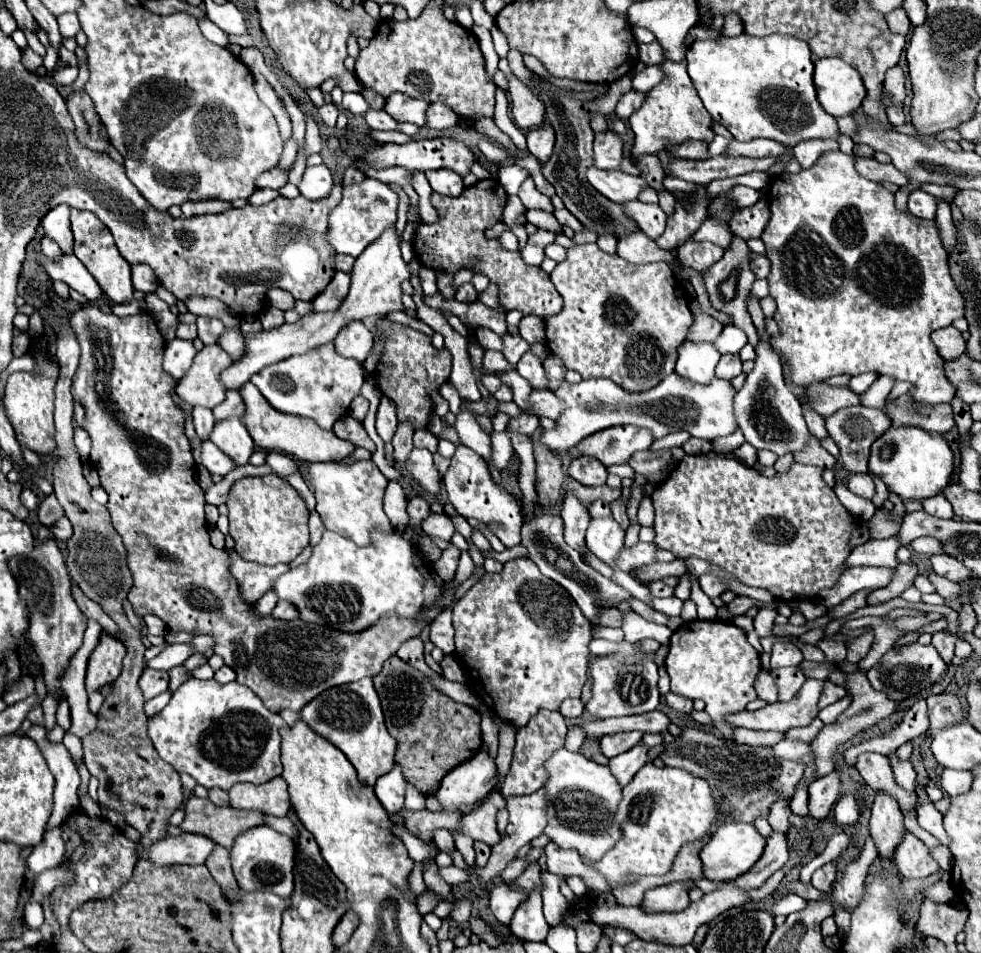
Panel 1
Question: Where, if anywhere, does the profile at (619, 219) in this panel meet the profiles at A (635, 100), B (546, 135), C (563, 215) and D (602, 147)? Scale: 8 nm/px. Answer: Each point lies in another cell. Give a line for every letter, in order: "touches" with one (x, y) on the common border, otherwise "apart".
A: touches (618, 101)
B: touches (554, 141)
C: touches (574, 216)
D: touches (593, 150)

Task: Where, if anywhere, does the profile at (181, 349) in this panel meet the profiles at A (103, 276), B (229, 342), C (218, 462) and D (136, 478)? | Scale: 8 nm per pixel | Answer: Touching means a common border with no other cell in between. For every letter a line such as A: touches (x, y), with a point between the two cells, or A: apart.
A: apart
B: apart
C: apart
D: touches (162, 364)

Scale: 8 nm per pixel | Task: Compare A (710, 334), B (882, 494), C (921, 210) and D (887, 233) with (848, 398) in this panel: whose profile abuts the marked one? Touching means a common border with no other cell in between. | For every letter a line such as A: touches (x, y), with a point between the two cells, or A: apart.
A: apart
B: apart
C: apart
D: touches (813, 382)

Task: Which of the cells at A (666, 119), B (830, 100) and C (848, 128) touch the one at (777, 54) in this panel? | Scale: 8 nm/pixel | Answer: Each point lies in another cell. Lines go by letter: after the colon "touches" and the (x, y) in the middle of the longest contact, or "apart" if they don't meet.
A: touches (696, 91)
B: touches (816, 94)
C: touches (837, 125)

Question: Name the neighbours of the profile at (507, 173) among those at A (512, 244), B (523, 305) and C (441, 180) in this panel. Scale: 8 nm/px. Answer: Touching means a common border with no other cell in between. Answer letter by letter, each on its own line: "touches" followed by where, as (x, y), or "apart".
A: apart
B: touches (501, 186)
C: apart

